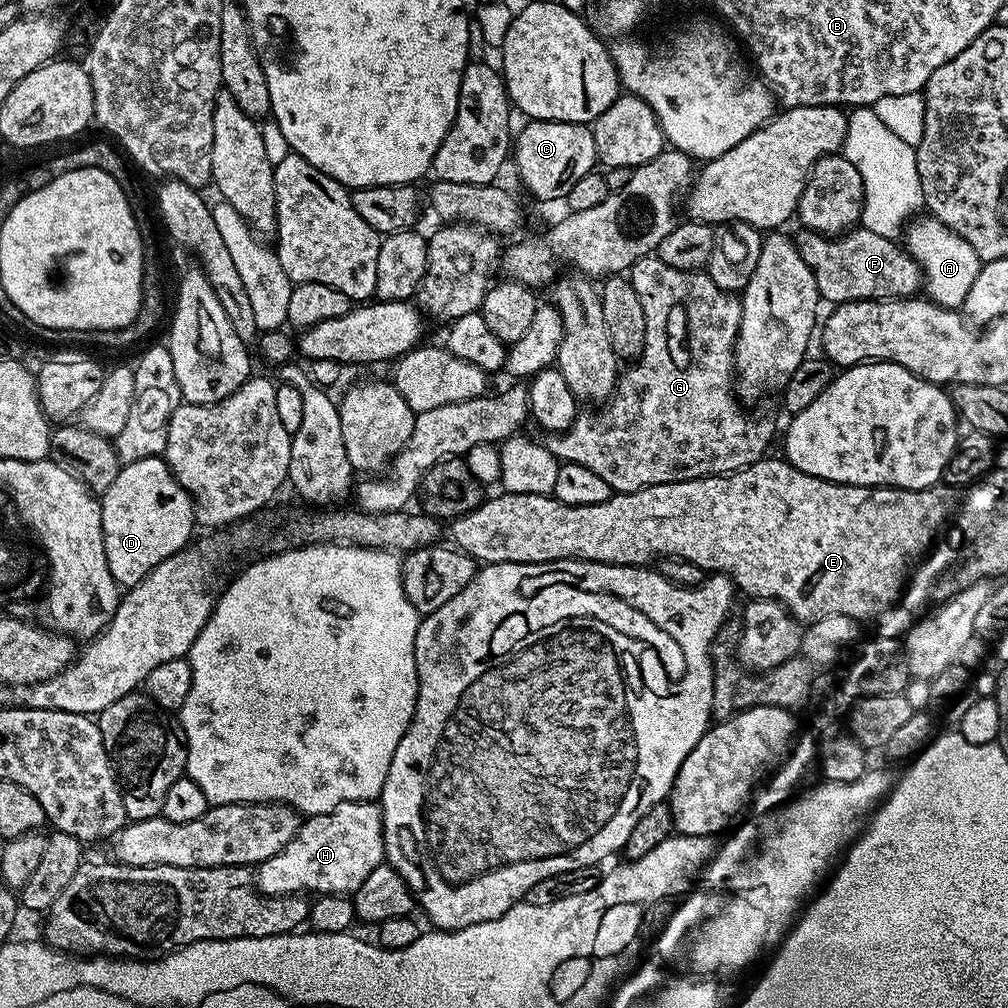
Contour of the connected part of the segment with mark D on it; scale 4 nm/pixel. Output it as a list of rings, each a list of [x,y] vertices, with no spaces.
[[[158,456],[123,465],[110,490],[102,493],[100,509],[106,566],[110,566],[110,574],[120,586],[131,586],[146,578],[154,566],[181,551],[193,539],[192,499],[176,481],[168,463]]]

